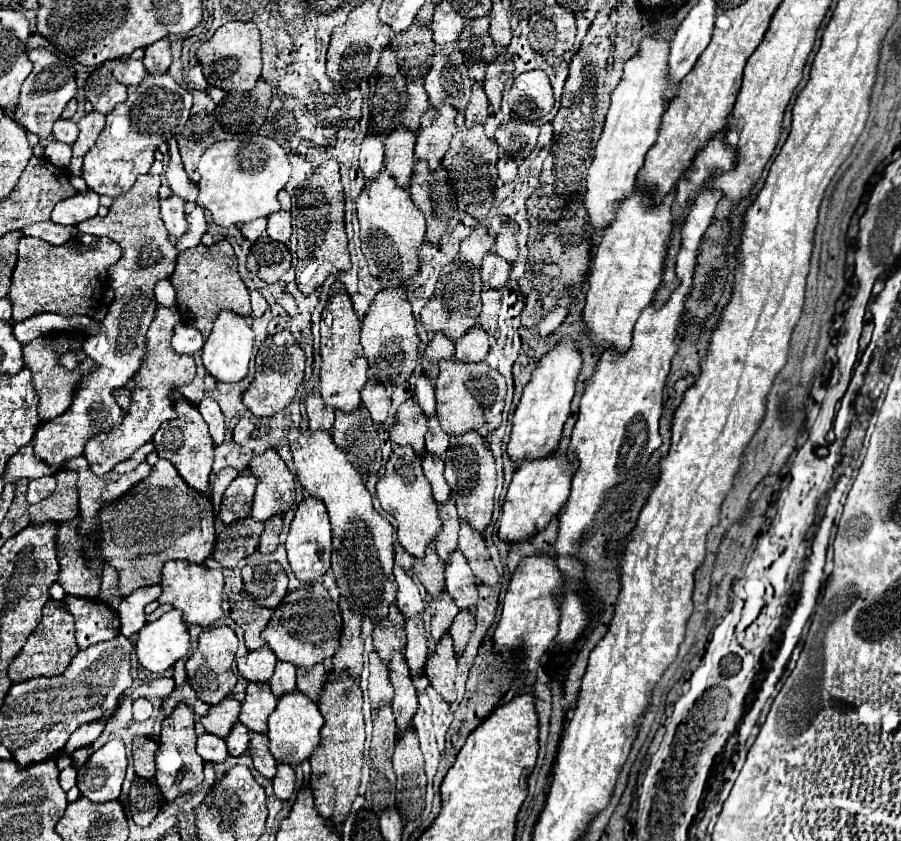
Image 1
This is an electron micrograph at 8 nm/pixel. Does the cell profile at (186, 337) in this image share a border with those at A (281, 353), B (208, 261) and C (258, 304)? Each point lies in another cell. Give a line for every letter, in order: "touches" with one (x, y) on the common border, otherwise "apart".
A: apart
B: touches (194, 328)
C: apart

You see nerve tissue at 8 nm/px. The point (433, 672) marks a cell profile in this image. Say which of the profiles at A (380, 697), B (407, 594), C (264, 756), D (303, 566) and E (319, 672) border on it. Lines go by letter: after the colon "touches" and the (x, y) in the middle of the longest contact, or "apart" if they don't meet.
A: apart
B: apart
C: apart
D: apart
E: apart

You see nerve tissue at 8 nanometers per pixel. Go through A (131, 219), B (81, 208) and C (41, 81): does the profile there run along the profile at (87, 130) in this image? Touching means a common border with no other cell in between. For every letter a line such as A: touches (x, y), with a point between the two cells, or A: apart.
A: apart
B: apart
C: apart

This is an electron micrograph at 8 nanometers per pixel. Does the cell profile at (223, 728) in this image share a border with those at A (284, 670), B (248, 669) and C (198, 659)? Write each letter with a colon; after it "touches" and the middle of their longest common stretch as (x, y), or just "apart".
A: apart
B: apart
C: touches (221, 700)

